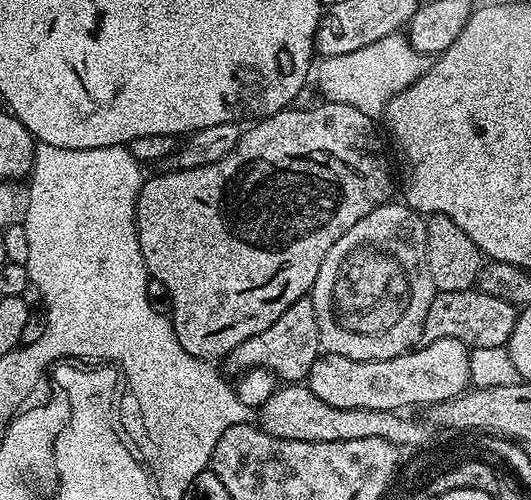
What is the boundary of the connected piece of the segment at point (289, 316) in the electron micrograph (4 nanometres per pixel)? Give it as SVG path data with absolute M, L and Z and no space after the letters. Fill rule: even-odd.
M305 297L294 301L270 329L262 329L254 337L242 341L226 357L226 364L235 373L243 373L251 367L261 367L271 371L277 380L285 384L300 383L307 380L310 369L316 364L322 354L320 346L320 334L318 333L318 317L314 313L314 305L311 298Z

